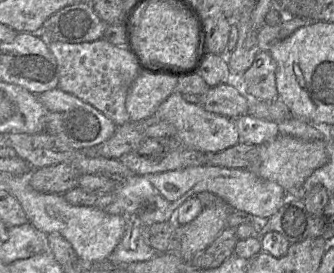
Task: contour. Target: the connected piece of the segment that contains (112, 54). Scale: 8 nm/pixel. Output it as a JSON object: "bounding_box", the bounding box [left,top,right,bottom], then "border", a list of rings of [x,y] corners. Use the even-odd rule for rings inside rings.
{"bounding_box":[48,38,140,126],"border":[[[102,38],[83,43],[53,41],[48,48],[57,62],[59,89],[89,103],[117,126],[130,121],[125,100],[129,87],[140,71],[135,59],[123,45],[111,44]]]}

